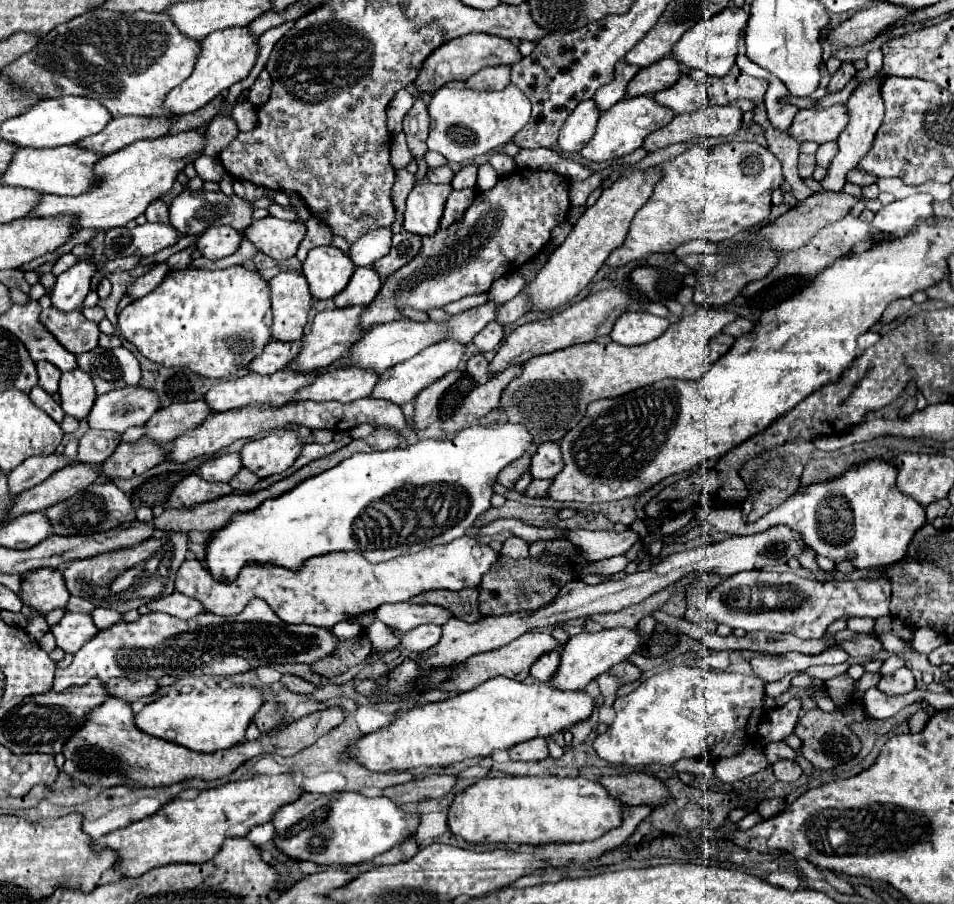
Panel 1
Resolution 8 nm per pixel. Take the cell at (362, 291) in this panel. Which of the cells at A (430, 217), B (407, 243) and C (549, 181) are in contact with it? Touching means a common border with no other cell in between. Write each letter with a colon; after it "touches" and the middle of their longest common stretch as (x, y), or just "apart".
A: apart
B: touches (377, 273)
C: touches (376, 295)

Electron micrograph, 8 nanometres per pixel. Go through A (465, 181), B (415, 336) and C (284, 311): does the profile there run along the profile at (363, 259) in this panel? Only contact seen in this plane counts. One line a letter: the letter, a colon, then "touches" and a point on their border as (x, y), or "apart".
A: apart
B: apart
C: apart

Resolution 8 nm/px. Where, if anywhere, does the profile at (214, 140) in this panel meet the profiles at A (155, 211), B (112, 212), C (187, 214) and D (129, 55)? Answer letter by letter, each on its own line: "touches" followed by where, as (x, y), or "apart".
A: apart
B: touches (206, 142)
C: apart
D: apart

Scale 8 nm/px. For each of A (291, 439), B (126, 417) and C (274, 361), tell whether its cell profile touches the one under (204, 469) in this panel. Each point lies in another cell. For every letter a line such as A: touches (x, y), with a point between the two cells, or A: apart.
A: touches (240, 460)
B: apart
C: apart

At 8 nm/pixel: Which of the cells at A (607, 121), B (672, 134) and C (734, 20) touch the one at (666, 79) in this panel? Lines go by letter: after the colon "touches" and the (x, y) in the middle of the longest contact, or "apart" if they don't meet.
A: touches (639, 95)
B: apart
C: touches (678, 62)

